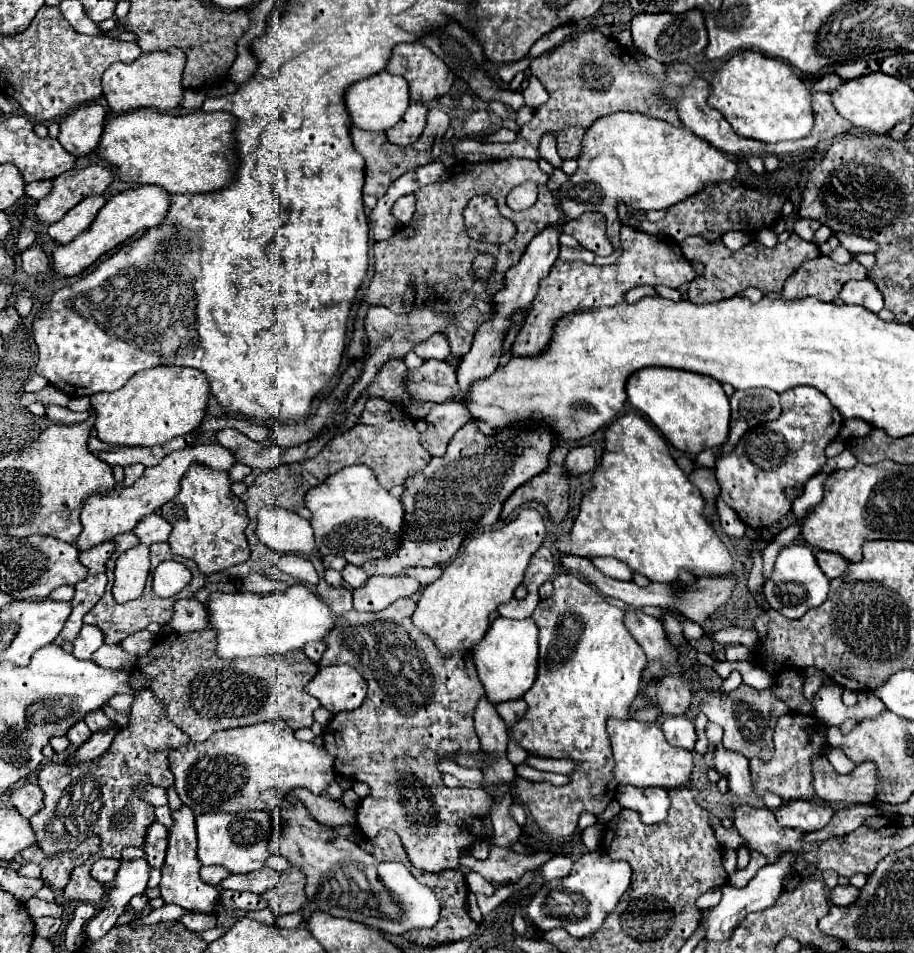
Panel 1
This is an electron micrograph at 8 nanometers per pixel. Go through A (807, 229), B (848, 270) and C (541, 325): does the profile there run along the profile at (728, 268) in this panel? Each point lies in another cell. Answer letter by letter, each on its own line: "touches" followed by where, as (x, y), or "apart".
A: touches (803, 238)
B: touches (797, 269)
C: touches (682, 253)

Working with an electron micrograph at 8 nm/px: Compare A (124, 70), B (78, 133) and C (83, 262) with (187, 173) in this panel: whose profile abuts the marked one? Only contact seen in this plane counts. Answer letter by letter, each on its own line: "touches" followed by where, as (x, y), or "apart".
A: touches (144, 107)
B: touches (101, 135)
C: touches (153, 184)

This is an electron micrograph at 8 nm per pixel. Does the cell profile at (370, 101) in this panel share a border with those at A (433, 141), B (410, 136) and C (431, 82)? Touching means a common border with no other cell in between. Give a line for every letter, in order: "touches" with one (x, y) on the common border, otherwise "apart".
A: touches (367, 130)
B: touches (400, 118)
C: touches (403, 78)

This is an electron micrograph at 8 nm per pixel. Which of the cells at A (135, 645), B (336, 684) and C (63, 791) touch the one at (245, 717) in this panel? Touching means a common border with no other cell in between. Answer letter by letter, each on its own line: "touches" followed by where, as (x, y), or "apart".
A: touches (153, 645)
B: touches (308, 692)
C: touches (165, 713)

